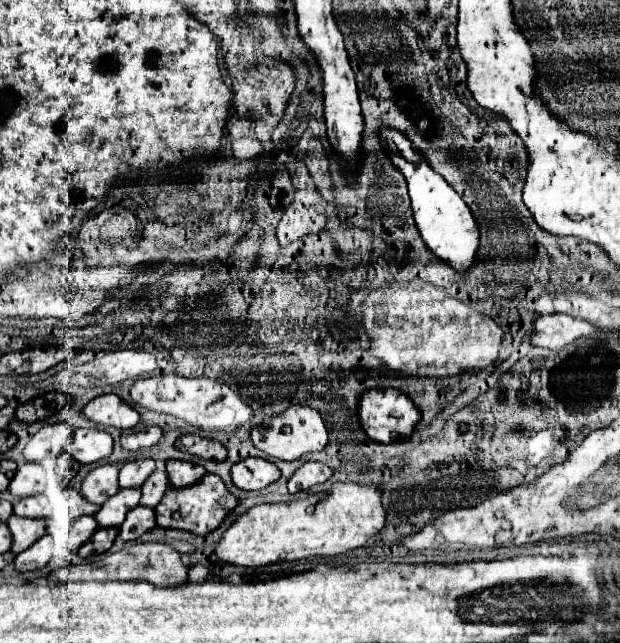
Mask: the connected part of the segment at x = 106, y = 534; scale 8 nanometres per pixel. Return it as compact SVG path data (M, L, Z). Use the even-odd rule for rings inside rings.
M99 527L99 531L93 533L93 539L89 539L79 549L79 557L93 557L105 553L117 537L117 527Z

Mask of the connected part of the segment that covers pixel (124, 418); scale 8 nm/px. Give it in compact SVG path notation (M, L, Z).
M101 395L93 399L85 409L83 415L99 425L113 425L119 429L131 429L139 423L139 413L127 405L117 395Z

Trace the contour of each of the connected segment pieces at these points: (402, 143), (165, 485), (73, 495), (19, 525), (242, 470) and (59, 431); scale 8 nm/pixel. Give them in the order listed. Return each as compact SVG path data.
M383 129L381 143L387 147L387 155L391 157L393 165L401 169L407 179L413 219L427 249L459 275L469 273L471 267L477 263L479 253L479 223L475 221L471 209L455 193L455 189L429 167L427 159L413 151L411 141L405 135L393 129Z
M161 461L155 469L155 473L147 479L147 483L141 487L143 495L141 495L141 505L147 505L147 507L155 507L165 491L169 489L169 477L167 477L167 471L165 471L165 463Z
M69 489L65 493L65 501L69 503L67 513L69 513L71 519L77 519L81 515L95 515L99 511L99 507L93 505L93 503L89 503L77 489Z
M11 515L7 525L13 535L11 551L15 555L25 551L27 547L31 547L39 537L45 535L45 529L47 529L45 519L27 519L27 517L17 517L17 515Z
M251 457L251 459L239 461L237 465L233 465L231 477L239 489L257 491L257 489L265 489L271 483L275 483L281 477L281 471L277 469L277 465L273 465L265 459Z
M65 421L53 423L53 425L45 425L27 443L27 447L23 451L25 461L39 463L45 457L57 457L63 451L63 447L65 447L65 443L67 443L67 439L71 435L73 435L73 429Z

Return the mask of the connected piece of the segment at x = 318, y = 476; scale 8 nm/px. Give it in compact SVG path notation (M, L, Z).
M305 463L301 469L297 469L293 473L293 477L289 479L289 493L299 493L299 491L307 491L313 485L325 483L329 477L333 475L333 471L323 465L323 463Z

